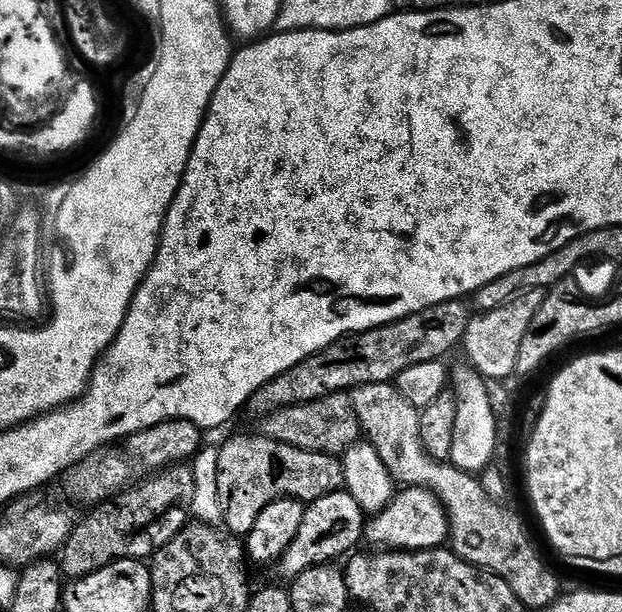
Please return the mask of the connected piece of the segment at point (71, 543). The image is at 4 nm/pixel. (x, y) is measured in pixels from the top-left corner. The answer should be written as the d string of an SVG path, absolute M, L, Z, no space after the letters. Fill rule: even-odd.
M177 465L177 473L161 478L157 483L153 482L151 487L145 486L145 489L139 488L139 493L132 493L130 489L123 491L121 494L121 505L117 505L115 498L110 498L104 503L96 506L90 513L76 522L75 527L71 531L66 543L61 548L61 571L68 580L78 581L85 578L86 575L92 575L94 571L100 571L103 567L107 567L111 563L115 563L118 559L137 559L147 561L154 556L159 550L157 541L143 541L143 539L135 539L135 527L141 523L147 523L149 519L153 519L153 515L159 515L161 511L167 513L169 517L177 517L177 511L171 507L171 503L177 499L181 510L184 513L190 512L191 502L194 493L194 473L192 468L187 465ZM135 501L135 511L131 511L131 527L129 527L129 503Z

